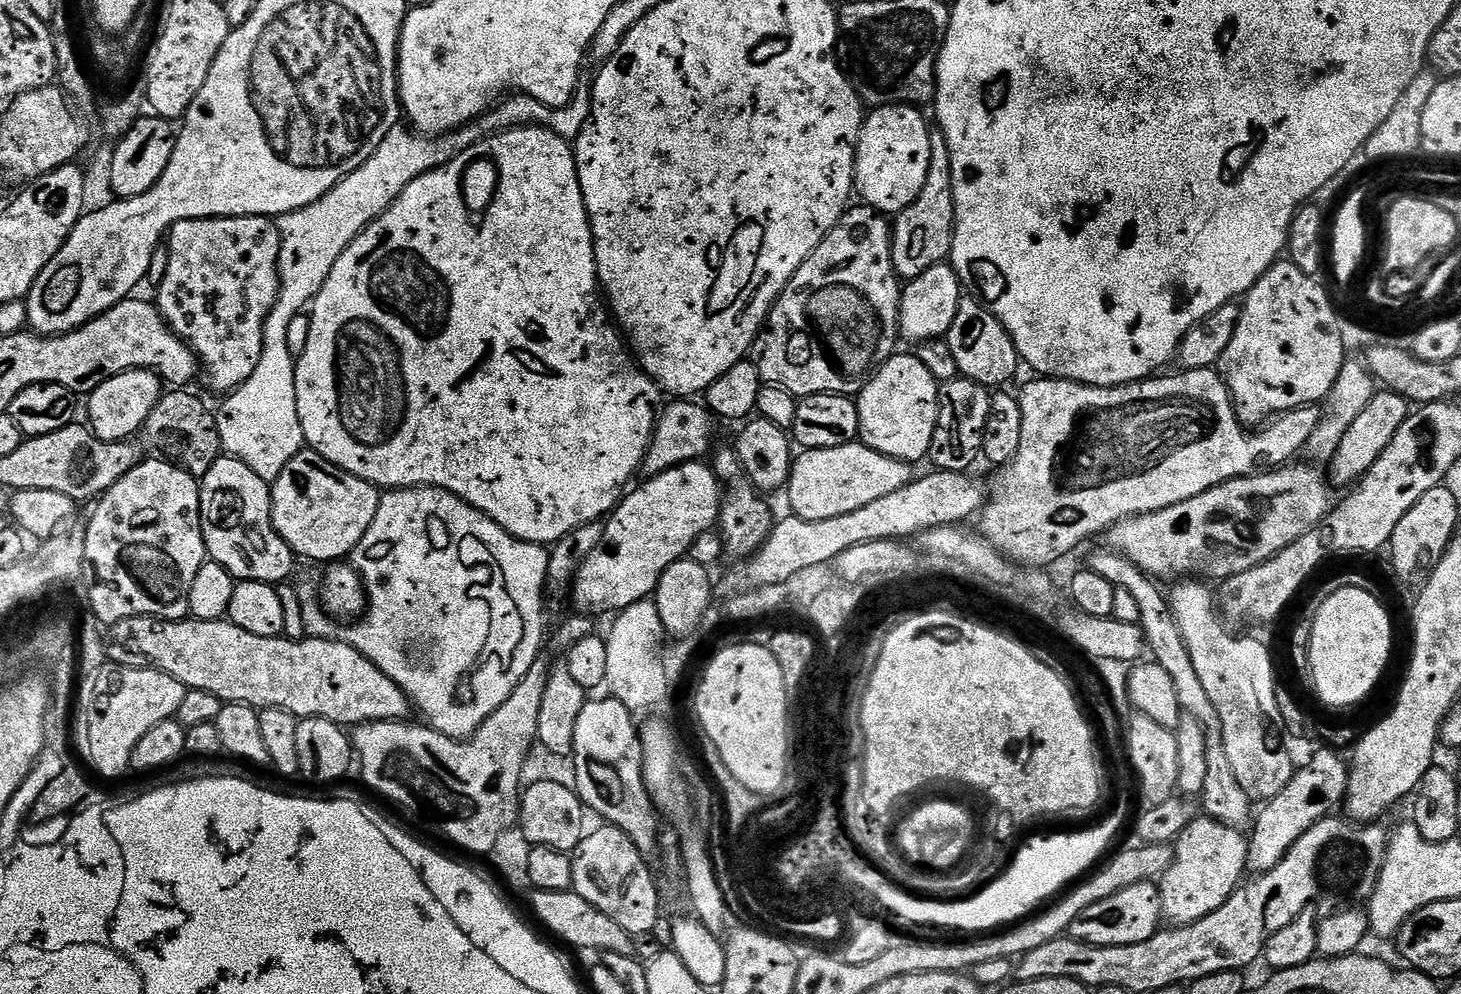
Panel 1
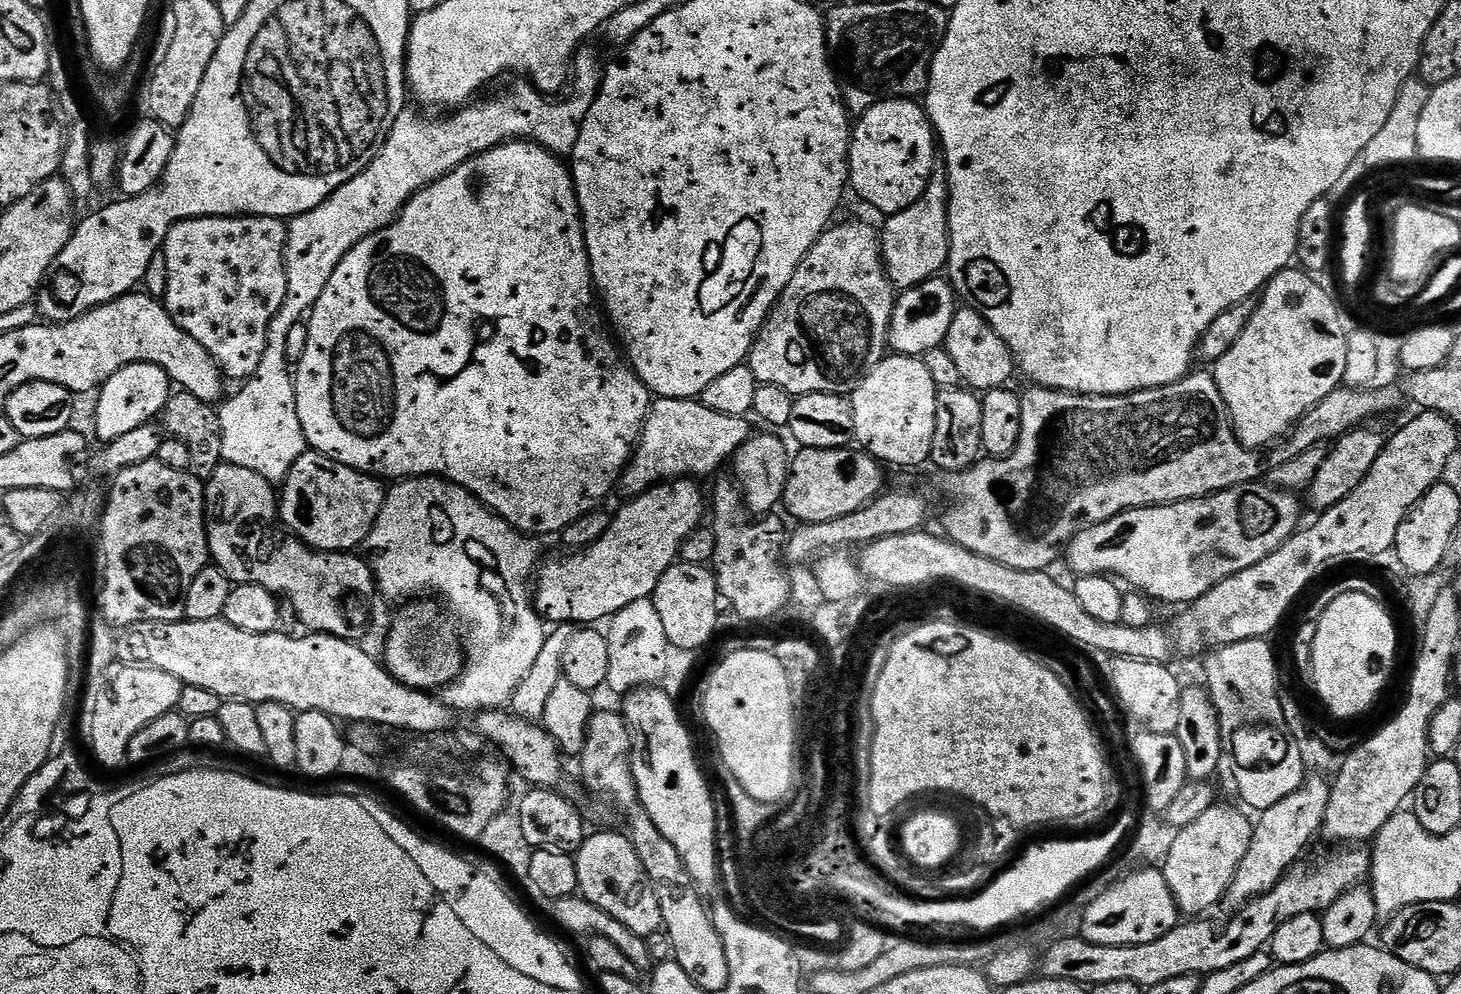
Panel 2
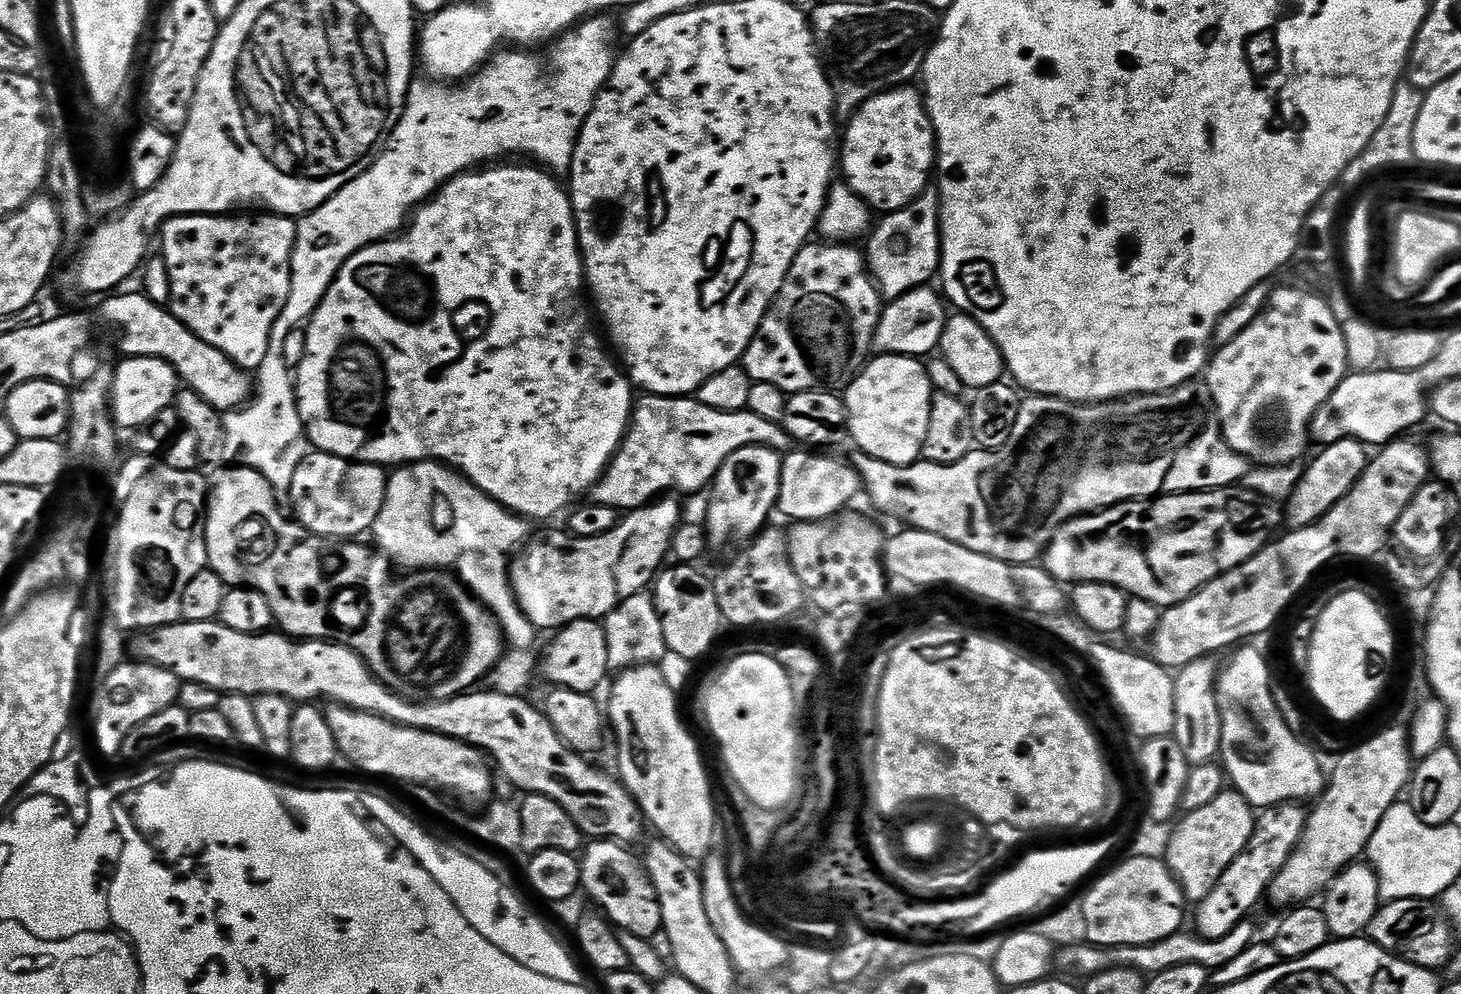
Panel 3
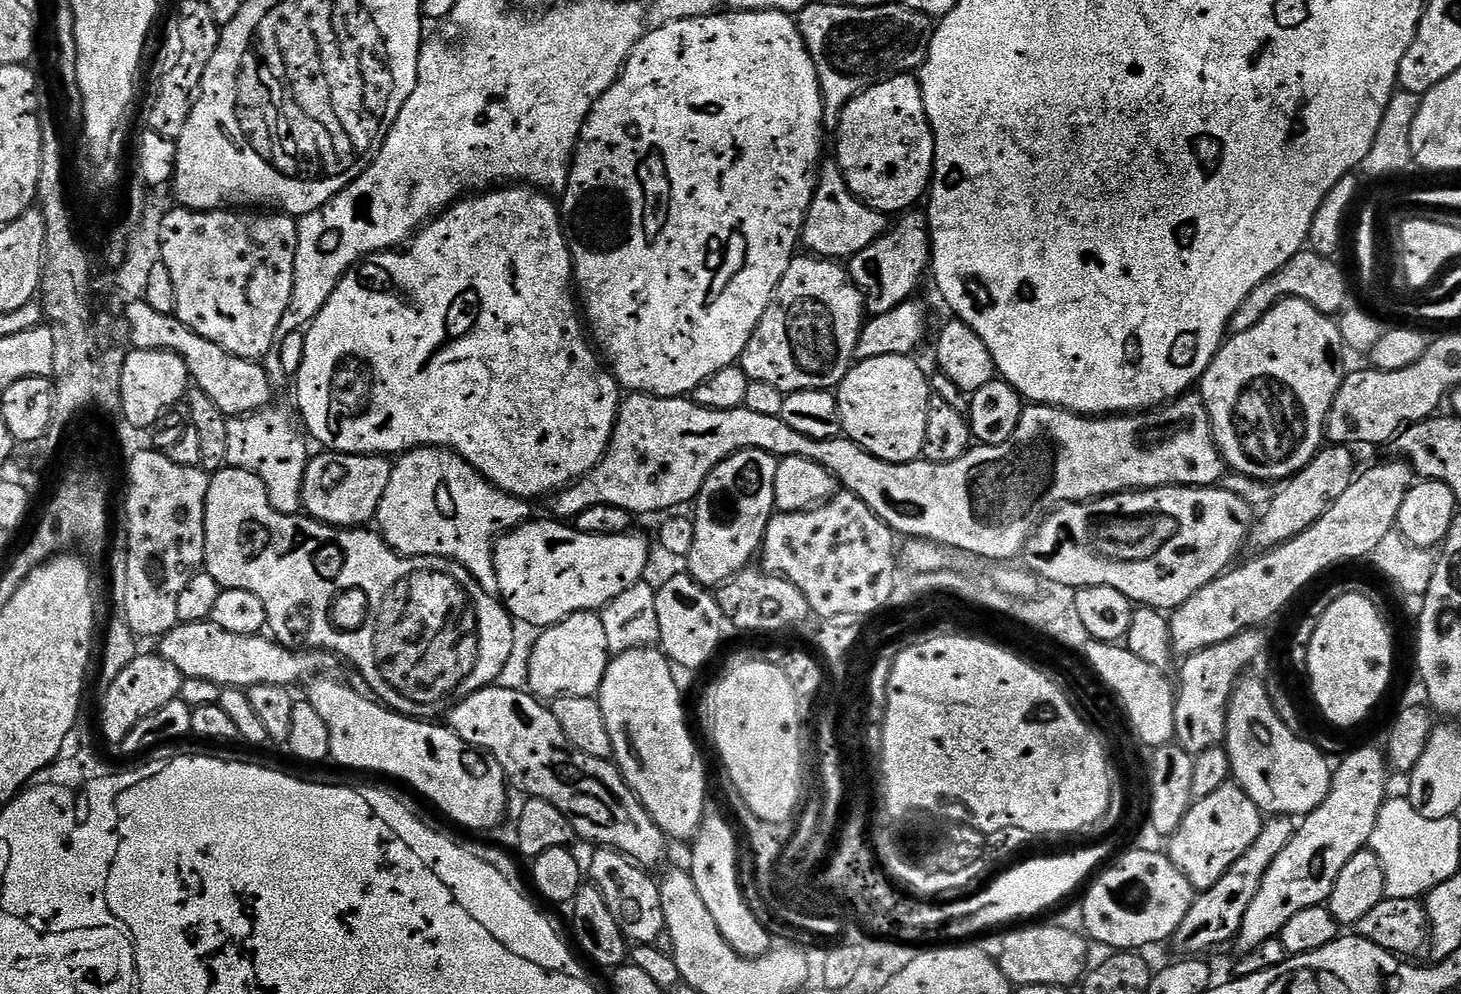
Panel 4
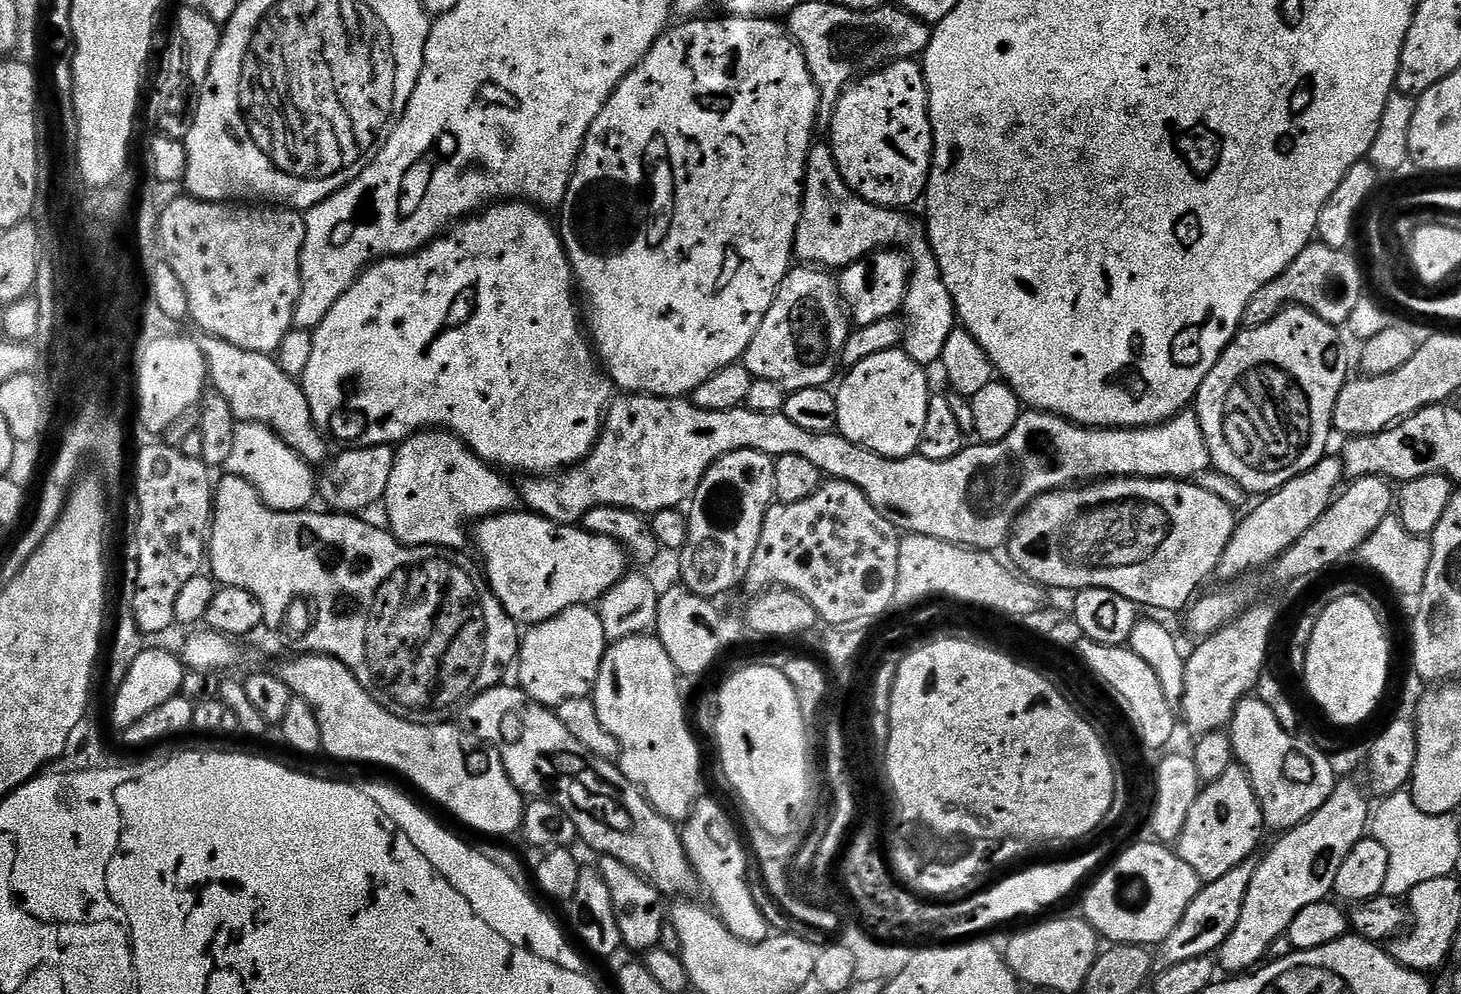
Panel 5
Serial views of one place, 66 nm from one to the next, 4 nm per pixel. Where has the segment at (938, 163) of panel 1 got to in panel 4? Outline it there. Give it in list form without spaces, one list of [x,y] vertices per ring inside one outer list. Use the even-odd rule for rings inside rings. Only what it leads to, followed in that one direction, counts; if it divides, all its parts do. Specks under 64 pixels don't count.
[[[909,210],[899,217],[896,225],[889,227],[866,250],[847,261],[848,274],[863,294],[867,311],[872,316],[886,314],[894,306],[905,304],[917,294],[920,279],[926,276],[932,259],[932,238],[928,218],[923,211]]]

